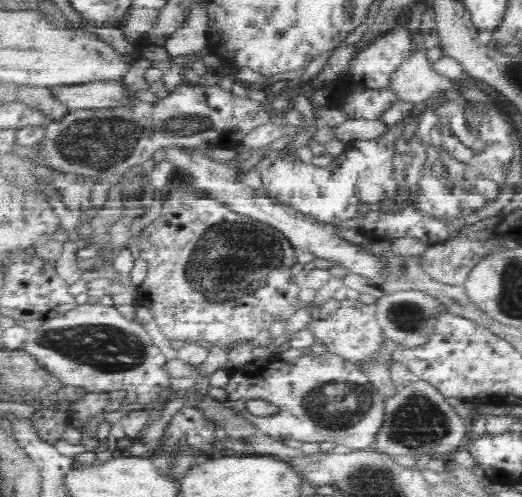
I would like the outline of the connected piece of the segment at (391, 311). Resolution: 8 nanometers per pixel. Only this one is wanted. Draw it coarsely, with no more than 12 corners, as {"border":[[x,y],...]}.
{"border":[[420,291],[377,299],[384,340],[418,350],[433,338],[443,303]]}

